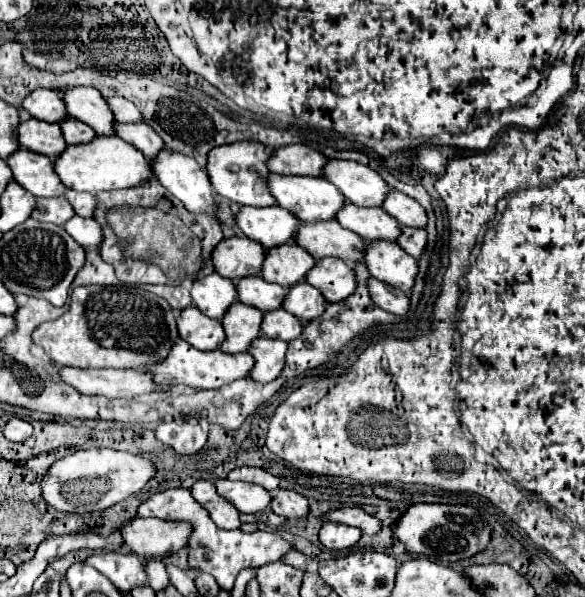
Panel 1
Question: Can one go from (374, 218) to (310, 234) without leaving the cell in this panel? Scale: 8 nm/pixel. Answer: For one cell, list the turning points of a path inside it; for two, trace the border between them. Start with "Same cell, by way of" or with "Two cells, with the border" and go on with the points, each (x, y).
Two cells, with the border (335, 219), (345, 229), (349, 229), (349, 231), (357, 233), (357, 235), (361, 237), (362, 240), (364, 240), (364, 242)

